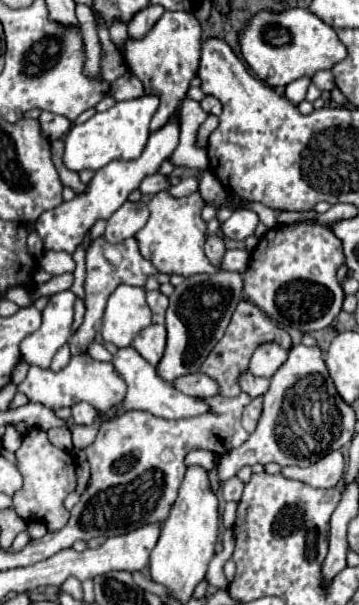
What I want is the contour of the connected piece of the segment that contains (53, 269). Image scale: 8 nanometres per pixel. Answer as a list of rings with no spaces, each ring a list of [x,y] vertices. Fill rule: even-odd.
[[[45,251],[39,265],[51,275],[63,275],[63,273],[73,273],[75,271],[75,261],[69,253]]]

